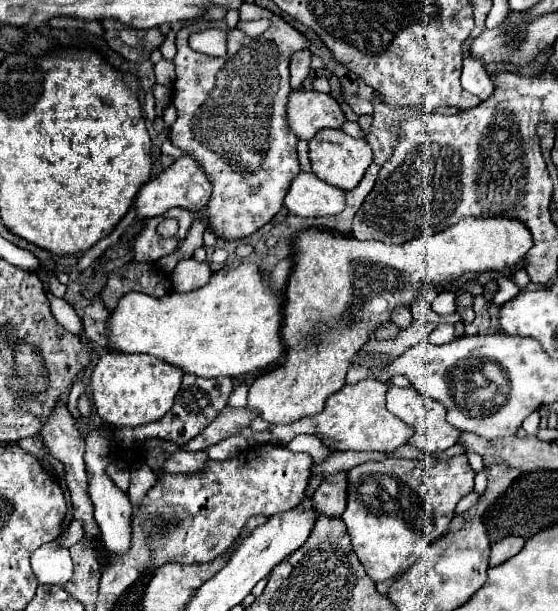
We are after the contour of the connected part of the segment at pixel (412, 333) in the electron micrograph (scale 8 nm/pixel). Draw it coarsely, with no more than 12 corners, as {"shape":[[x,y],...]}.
{"shape":[[423,295],[411,307],[413,323],[393,341],[367,341],[359,353],[395,359],[425,341],[443,323],[459,315],[441,317]]}

